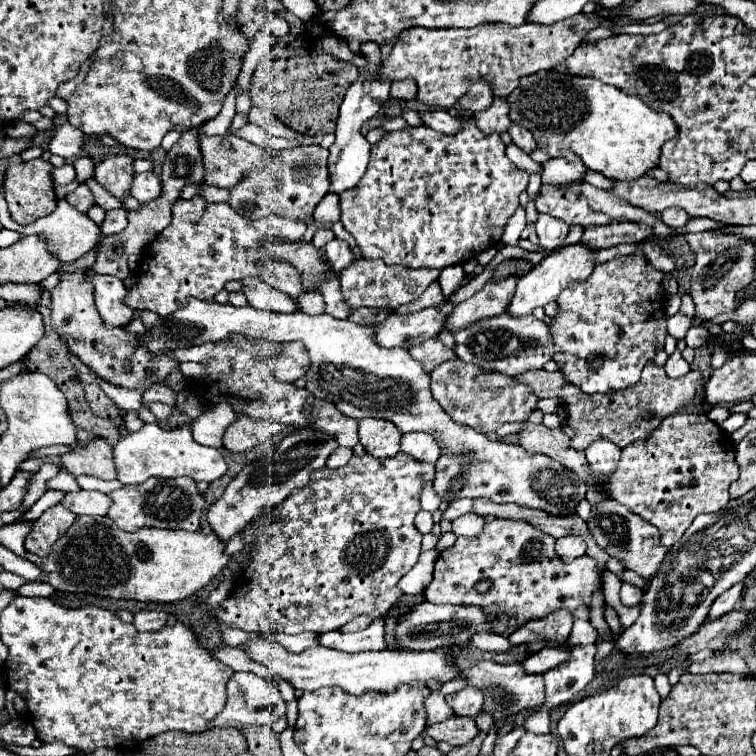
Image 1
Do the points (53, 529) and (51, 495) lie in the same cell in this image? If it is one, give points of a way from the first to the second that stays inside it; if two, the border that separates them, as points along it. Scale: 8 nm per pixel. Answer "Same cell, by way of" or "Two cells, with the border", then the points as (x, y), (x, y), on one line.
Two cells, with the border (34, 521), (36, 521), (44, 512), (46, 512), (48, 508), (51, 508), (52, 506), (55, 506), (56, 504), (60, 503)

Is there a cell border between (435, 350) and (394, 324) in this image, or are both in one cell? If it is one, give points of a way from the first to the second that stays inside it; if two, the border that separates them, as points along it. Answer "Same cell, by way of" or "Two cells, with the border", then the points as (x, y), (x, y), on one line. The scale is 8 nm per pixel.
Two cells, with the border (409, 350), (412, 349), (414, 346), (417, 346), (418, 344), (422, 344), (422, 342), (425, 342), (430, 338), (435, 338), (438, 336)

